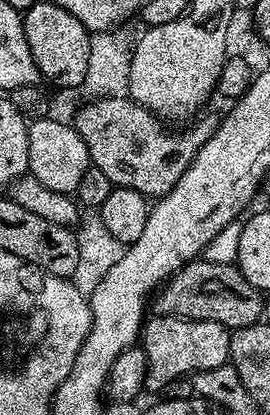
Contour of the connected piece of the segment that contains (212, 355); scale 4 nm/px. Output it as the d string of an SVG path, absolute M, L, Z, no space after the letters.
M168 314L151 316L141 327L141 345L147 361L146 389L166 391L167 385L187 374L228 365L231 357L232 331L209 320L174 318Z

